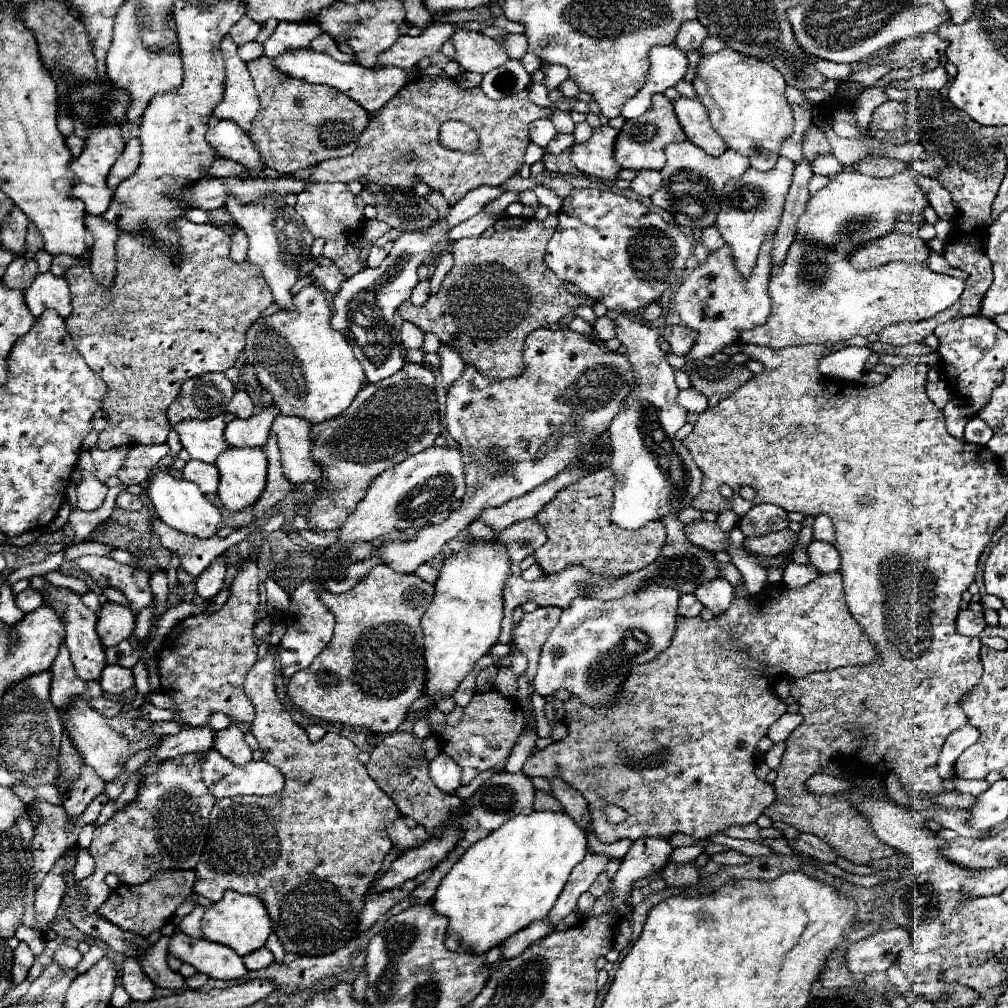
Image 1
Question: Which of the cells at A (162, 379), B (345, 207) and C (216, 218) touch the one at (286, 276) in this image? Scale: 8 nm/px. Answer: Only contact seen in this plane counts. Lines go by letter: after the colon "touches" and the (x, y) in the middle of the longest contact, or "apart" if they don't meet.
A: touches (262, 277)
B: touches (303, 222)
C: touches (230, 214)

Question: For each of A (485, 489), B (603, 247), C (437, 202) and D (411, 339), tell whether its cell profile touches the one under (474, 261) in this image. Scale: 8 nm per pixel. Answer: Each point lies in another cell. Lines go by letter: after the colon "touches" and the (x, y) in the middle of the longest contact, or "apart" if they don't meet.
A: touches (521, 358)
B: touches (545, 252)
C: apart
D: touches (415, 324)

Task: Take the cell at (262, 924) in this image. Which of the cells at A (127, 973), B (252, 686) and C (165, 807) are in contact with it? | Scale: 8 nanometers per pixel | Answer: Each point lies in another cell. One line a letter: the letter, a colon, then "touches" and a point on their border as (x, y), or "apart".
A: apart
B: touches (253, 894)
C: apart

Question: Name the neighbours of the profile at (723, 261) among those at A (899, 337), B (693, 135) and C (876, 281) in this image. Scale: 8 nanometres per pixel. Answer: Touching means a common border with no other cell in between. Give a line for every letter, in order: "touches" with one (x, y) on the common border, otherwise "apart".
A: apart
B: apart
C: touches (770, 312)

